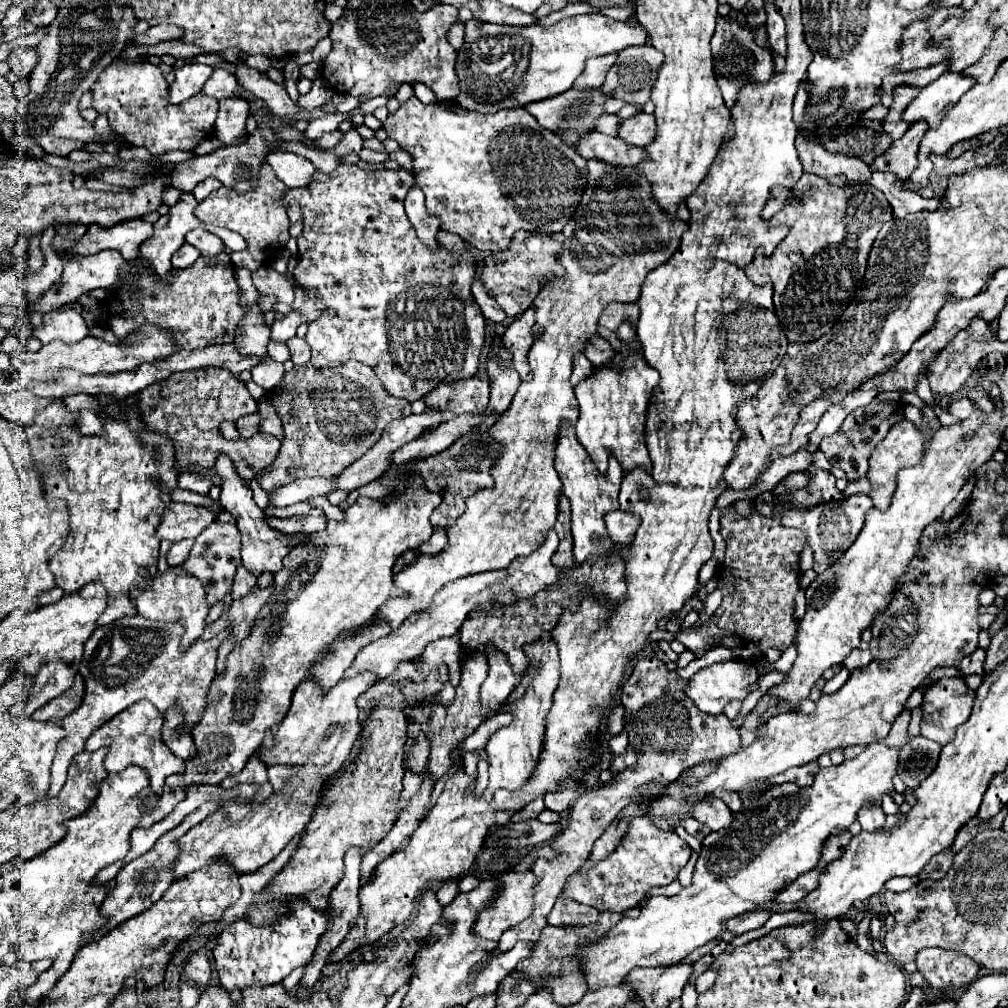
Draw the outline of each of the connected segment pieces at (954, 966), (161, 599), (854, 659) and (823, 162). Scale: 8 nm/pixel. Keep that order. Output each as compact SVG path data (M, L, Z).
M923 948L915 964L933 988L961 988L973 982L981 970L965 954L943 948Z
M169 568L165 574L155 574L145 590L131 590L131 602L137 608L137 614L147 620L161 620L161 622L181 622L185 634L181 638L181 648L191 646L205 628L205 618L209 606L205 602L205 590L201 582L179 568Z
M855 648L847 658L845 658L845 662L843 662L843 666L847 668L847 670L857 670L857 668L865 668L865 666L869 666L869 662L871 662L871 654L869 654L869 650L859 650L859 648Z
M805 138L797 140L797 150L805 172L813 172L823 178L845 176L850 180L867 180L871 177L869 166L855 156L831 154L823 146L817 146Z

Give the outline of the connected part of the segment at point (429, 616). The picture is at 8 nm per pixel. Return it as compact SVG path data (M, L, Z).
M551 528L551 530L547 530L543 544L537 550L533 550L529 556L515 558L509 568L465 576L465 578L459 578L459 580L447 584L443 590L437 592L427 614L419 614L415 618L411 616L401 624L401 628L397 632L383 636L377 642L367 644L357 654L353 666L345 672L343 678L353 678L355 674L359 674L363 670L373 670L379 680L387 678L399 666L399 662L413 660L413 658L421 656L427 642L433 642L441 636L457 634L461 624L469 618L471 612L475 612L475 610L491 612L493 608L509 606L511 602L517 602L519 598L531 598L541 588L555 584L559 580L559 570L551 564L551 556L557 552L557 546L559 546L559 536L557 536L555 528Z

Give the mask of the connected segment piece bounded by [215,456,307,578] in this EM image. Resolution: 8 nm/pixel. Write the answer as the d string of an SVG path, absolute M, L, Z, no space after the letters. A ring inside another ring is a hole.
M219 456L215 462L215 468L219 472L219 476L223 478L223 486L221 486L221 504L227 512L231 512L237 520L237 528L241 530L241 538L243 538L243 546L241 546L241 558L243 558L243 566L255 576L259 578L263 572L279 572L281 570L281 560L301 542L307 540L307 534L283 534L275 528L269 526L267 516L263 514L263 510L253 502L251 498L251 490L247 486L243 486L243 482L239 482L241 478L235 472L235 466L231 464L231 460L227 456Z

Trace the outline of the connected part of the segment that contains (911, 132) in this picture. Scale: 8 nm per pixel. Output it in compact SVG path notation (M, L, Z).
M917 122L911 124L911 128L905 132L903 138L895 140L893 146L877 156L871 164L871 170L881 170L881 172L893 172L901 180L907 180L911 170L917 166L917 150L923 134L927 132L927 122Z

